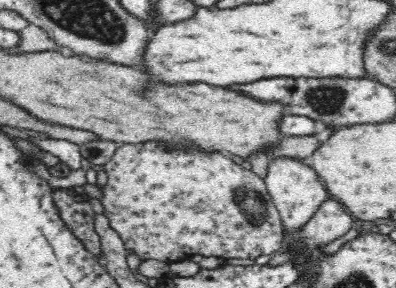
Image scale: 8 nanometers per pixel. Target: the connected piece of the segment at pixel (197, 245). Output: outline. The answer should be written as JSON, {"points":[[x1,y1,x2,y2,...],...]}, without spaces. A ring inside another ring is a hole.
{"points":[[144,142,144,144,124,144,119,145,116,154,110,162,102,166,107,174,106,185,101,188,102,197,99,199,103,208,104,215,108,217,110,225,120,234,120,238,125,244,125,249,136,254,140,260,147,258,158,259,161,262,173,263,190,258,195,254,202,256,216,256,219,258,250,258,256,259,262,254,274,254,276,251,285,248,284,236,281,232,281,218,277,208,272,204,271,197,264,179,252,173,248,166,240,165,232,161,230,156,218,152,201,152,195,148,183,150,166,150,163,144,157,142]]}

